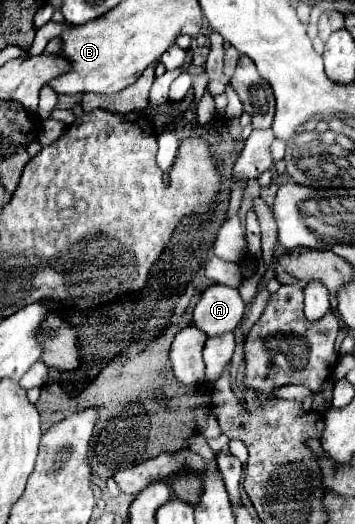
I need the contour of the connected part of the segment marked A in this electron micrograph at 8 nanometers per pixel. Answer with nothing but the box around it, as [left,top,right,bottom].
[193,284,245,336]

